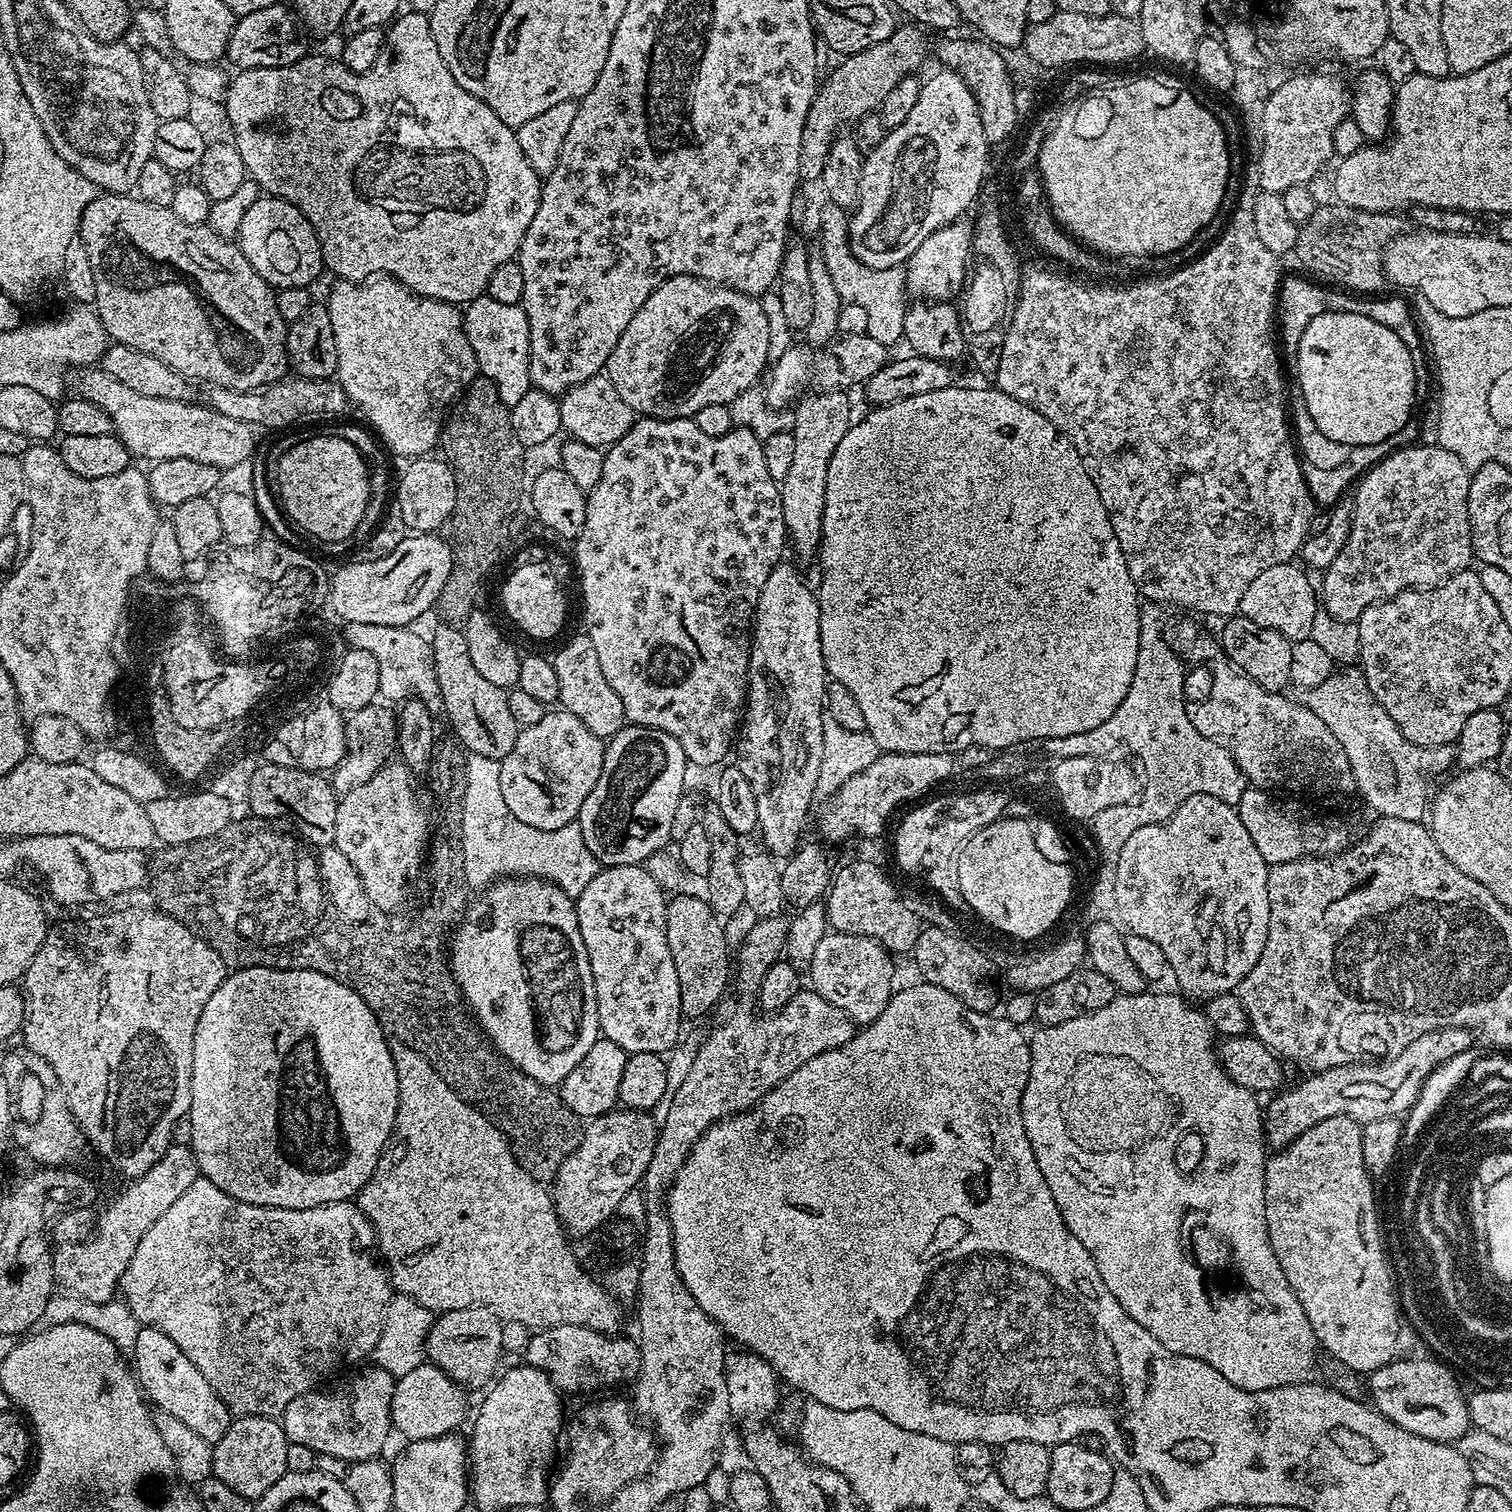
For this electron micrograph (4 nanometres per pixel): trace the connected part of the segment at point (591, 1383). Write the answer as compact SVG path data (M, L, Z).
M554 1326L533 1331L523 1359L532 1368L542 1370L561 1393L580 1392L583 1388L596 1388L599 1384L624 1384L635 1381L640 1374L640 1345L635 1339L627 1340L624 1334L595 1332L586 1326Z

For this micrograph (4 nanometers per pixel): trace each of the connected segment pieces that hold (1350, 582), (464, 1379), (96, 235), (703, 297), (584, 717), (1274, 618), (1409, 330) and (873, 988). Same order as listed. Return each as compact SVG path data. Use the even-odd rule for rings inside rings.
M1413 442L1407 447L1401 447L1390 453L1384 460L1378 461L1371 469L1361 475L1355 485L1356 500L1351 501L1352 526L1346 540L1346 546L1342 546L1342 554L1338 554L1338 558L1334 558L1334 562L1330 562L1330 566L1323 569L1322 572L1322 608L1335 620L1355 622L1360 619L1362 610L1366 610L1371 604L1394 598L1398 593L1405 592L1408 588L1433 588L1446 578L1459 572L1467 572L1473 567L1474 553L1472 550L1472 531L1470 530L1470 510L1468 509L1472 472L1462 462L1462 458L1458 458L1458 454L1450 454L1450 450L1440 447L1439 443L1420 443Z
M490 1308L450 1310L439 1313L433 1319L426 1345L427 1359L435 1368L448 1373L457 1384L487 1385L497 1375L496 1367L500 1364L500 1356L504 1355L502 1321Z
M100 194L94 202L86 206L86 210L80 219L79 239L83 240L86 246L86 258L90 258L90 267L94 270L94 282L101 293L108 296L116 296L116 300L97 299L94 311L100 317L101 322L108 330L109 337L117 344L125 344L134 350L142 350L158 362L166 362L178 374L187 376L193 382L205 380L205 385L217 388L229 388L230 390L254 390L261 388L264 384L277 384L279 380L289 375L290 365L288 362L288 325L289 321L278 314L278 302L276 292L272 285L267 284L250 266L246 254L242 254L239 243L235 239L224 239L219 236L208 224L187 224L182 222L172 213L171 208L159 208L150 202L141 200L132 194ZM152 255L152 292L148 292L148 280L144 277L144 271L148 268L148 260L144 256Z
M675 276L662 282L662 286L658 286L658 290L654 290L654 294L650 294L650 298L646 298L646 302L642 302L638 314L634 314L634 318L630 318L630 326L626 326L626 330L622 330L622 338L618 338L618 346L614 346L614 350L610 350L606 374L610 378L610 382L614 382L614 390L618 390L622 402L626 402L626 406L630 406L632 411L641 417L653 416L659 420L687 420L695 418L698 410L702 410L705 406L731 405L734 398L738 398L746 389L757 383L756 379L760 375L760 379L765 375L769 364L770 322L766 318L764 304L757 297L747 296L733 288L725 288L722 284L709 284L707 280L700 280L697 276Z
M587 634L579 635L574 637L569 644L562 645L560 653L552 660L554 670L558 674L558 692L560 694L558 704L563 711L574 714L574 718L578 718L578 722L585 724L596 736L610 738L626 727L622 698L618 698L618 694L614 694L614 689L610 686L610 682L606 682L606 677L602 674L602 665L598 663L598 650L594 650L594 642L590 642Z
M1289 562L1270 566L1270 570L1262 570L1262 574L1258 574L1258 578L1246 586L1239 615L1250 618L1250 622L1258 622L1258 626L1278 630L1278 634L1295 642L1311 637L1317 611L1318 589L1310 586L1308 572L1299 563Z
M1285 275L1280 282L1280 293L1276 295L1278 340L1282 345L1285 357L1296 357L1298 342L1302 338L1302 334L1306 334L1306 326L1310 326L1310 322L1314 322L1314 318L1318 318L1318 314L1349 312L1350 314L1363 314L1366 318L1374 318L1374 322L1382 322L1382 326L1390 326L1390 330L1394 330L1394 334L1398 334L1398 338L1402 338L1402 342L1411 348L1416 365L1424 364L1426 348L1422 343L1422 332L1418 327L1418 320L1413 309L1402 297L1384 296L1385 294L1353 294L1336 286L1325 286L1307 275L1299 275Z
M831 931L823 936L822 940L818 942L817 949L814 950L808 979L812 982L811 987L814 992L818 993L820 997L825 998L826 1002L830 1002L832 1006L836 1006L838 1010L846 1013L858 1026L863 1026L876 1021L892 999L895 987L893 985L893 960L895 960L893 955L874 939L866 938L864 935Z

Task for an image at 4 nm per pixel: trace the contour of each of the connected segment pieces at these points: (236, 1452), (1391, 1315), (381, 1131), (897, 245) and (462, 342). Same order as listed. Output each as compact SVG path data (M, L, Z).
M237 1416L226 1430L226 1434L222 1434L218 1443L212 1445L212 1475L222 1482L226 1482L226 1486L230 1486L230 1490L255 1502L260 1499L262 1494L266 1494L266 1490L270 1490L270 1486L274 1486L274 1482L278 1482L278 1478L282 1478L288 1473L286 1466L288 1445L288 1439L279 1419L270 1416Z
M1348 1116L1326 1118L1326 1122L1318 1122L1318 1126L1306 1130L1306 1134L1299 1136L1294 1143L1269 1155L1266 1166L1266 1226L1270 1242L1274 1246L1274 1254L1278 1258L1278 1266L1282 1266L1286 1282L1290 1282L1298 1302L1302 1302L1302 1310L1306 1310L1306 1318L1310 1318L1310 1326L1316 1335L1317 1345L1323 1351L1325 1348L1338 1363L1345 1364L1350 1371L1367 1374L1397 1359L1396 1347L1400 1344L1402 1309L1398 1299L1398 1285L1394 1279L1394 1268L1384 1268L1384 1256L1380 1256L1380 1236L1376 1236L1376 1227L1382 1222L1382 1216L1376 1213L1376 1192L1372 1189L1374 1180L1369 1176L1364 1161L1364 1142L1360 1129L1361 1125Z
M241 968L229 974L202 1009L198 1030L194 1030L190 1110L186 1125L192 1135L190 1147L196 1155L201 1176L214 1182L218 1190L226 1190L230 1198L238 1198L238 1202L250 1202L250 1206L306 1210L310 1206L359 1197L362 1186L366 1186L374 1174L380 1155L392 1139L397 1114L398 1070L394 1070L389 1037L370 1006L350 986L305 968Z
M949 70L939 71L940 72L934 73L929 80L925 79L923 83L921 83L920 101L914 106L910 118L906 118L906 122L902 122L902 126L888 131L883 142L879 144L873 152L867 153L864 162L862 182L860 183L860 202L848 217L848 243L852 245L854 255L856 255L863 264L871 268L899 268L907 265L908 260L914 254L914 250L918 250L918 246L922 246L922 242L926 242L926 238L930 238L930 234L934 234L934 230L938 230L947 224L957 223L957 221L963 217L960 215L962 215L972 203L973 205L977 203L981 189L985 187L986 182L984 182L984 175L988 172L990 151L986 134L983 130L979 107L976 105L971 90L968 89L966 82L961 78L959 73Z
M383 274L363 282L337 279L335 283L336 285L329 290L328 297L326 297L330 322L334 326L334 342L338 342L338 366L336 367L335 379L344 387L344 393L347 394L349 401L355 407L357 404L364 411L365 418L369 420L367 423L374 429L381 445L393 457L419 458L429 455L439 445L440 433L444 430L444 422L450 409L463 396L469 382L475 380L478 375L476 355L464 333L463 311L455 304L447 304L441 300L426 298L425 296L416 296L405 284L400 284L392 277Z

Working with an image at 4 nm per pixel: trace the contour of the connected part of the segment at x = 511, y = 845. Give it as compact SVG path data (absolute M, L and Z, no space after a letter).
M475 754L475 759L471 759L471 779L468 780L467 797L465 798L465 806L463 812L463 828L464 828L464 853L467 853L467 865L470 870L471 880L476 886L491 885L497 878L539 878L541 880L550 880L553 884L559 886L567 896L577 897L582 890L586 890L590 878L594 878L601 870L602 865L594 858L594 854L590 854L590 850L586 850L586 842L582 838L582 830L579 823L573 822L562 826L558 830L538 830L534 826L526 826L526 822L518 822L515 812L511 812L506 806L506 802L502 798L502 782L500 781L500 761L494 758L482 758L482 754Z

